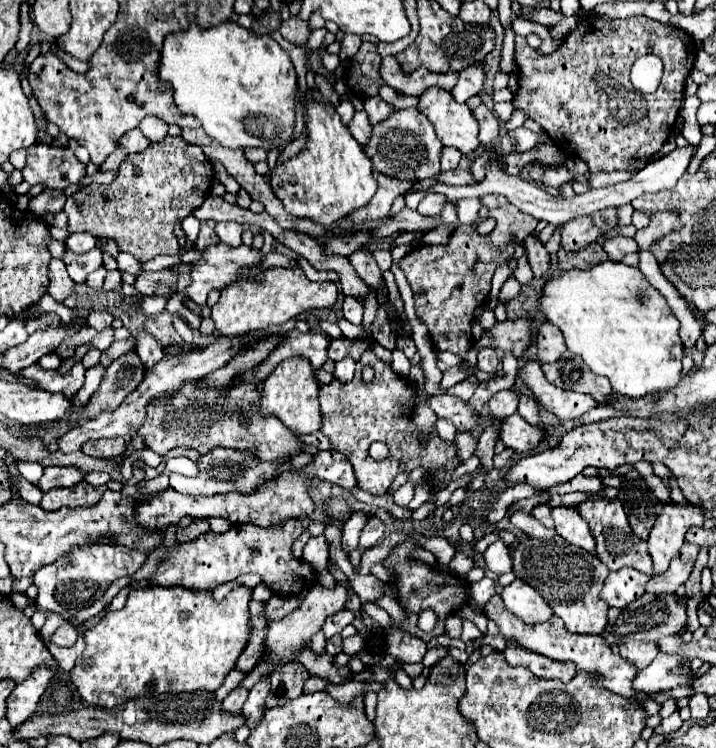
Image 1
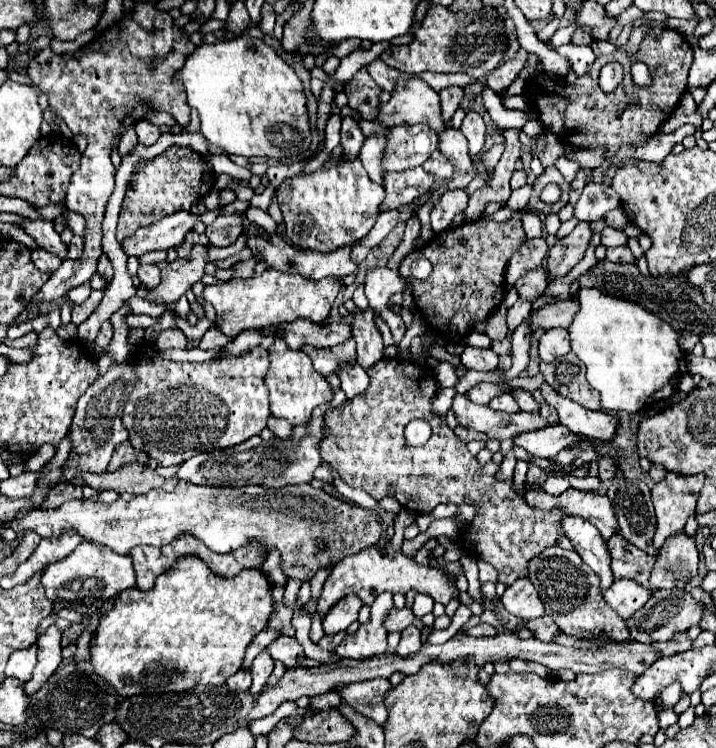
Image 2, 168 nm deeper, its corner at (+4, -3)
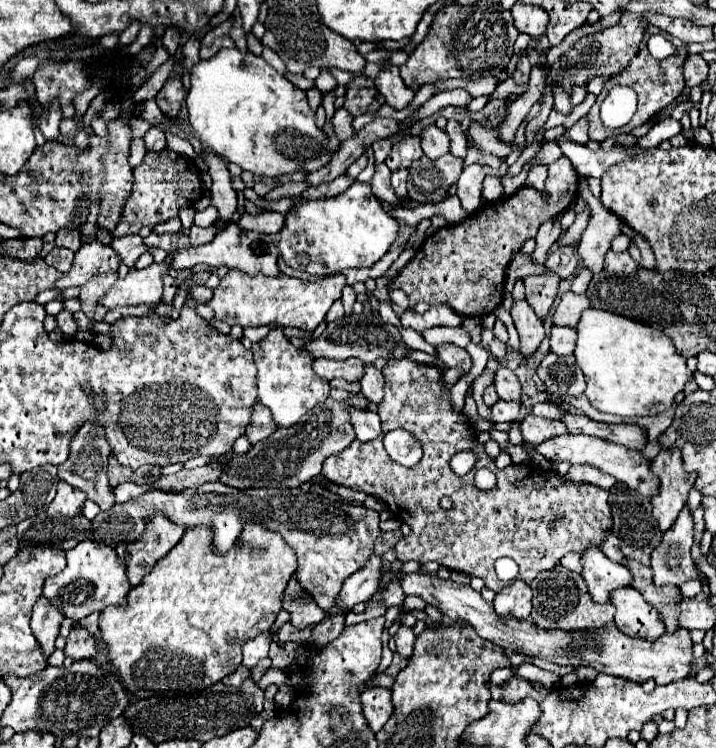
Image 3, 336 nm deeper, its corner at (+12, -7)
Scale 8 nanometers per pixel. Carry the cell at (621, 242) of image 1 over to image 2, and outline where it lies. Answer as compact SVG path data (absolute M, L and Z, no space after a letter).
M622 245L622 247L608 247L606 249L606 259L612 261L612 263L634 263L636 261L632 251L628 251L626 245Z

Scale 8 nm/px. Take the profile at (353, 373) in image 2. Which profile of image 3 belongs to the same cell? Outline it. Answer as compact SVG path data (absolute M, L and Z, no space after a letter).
M348 405L348 413L350 413L352 427L356 431L358 441L372 441L378 435L382 435L378 413L372 413L368 409L356 409L352 405Z

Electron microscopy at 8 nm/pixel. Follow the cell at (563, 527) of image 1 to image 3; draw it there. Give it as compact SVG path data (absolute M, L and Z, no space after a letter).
M590 545L582 553L582 579L596 603L608 603L610 591L630 585L632 573L624 565L612 563L598 545Z

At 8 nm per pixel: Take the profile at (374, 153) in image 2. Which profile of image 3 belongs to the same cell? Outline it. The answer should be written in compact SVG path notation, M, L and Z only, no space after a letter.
M376 163L376 173L370 181L370 187L372 187L372 193L384 201L384 203L396 203L400 205L400 201L396 199L392 187L390 187L390 171L386 167L386 163Z

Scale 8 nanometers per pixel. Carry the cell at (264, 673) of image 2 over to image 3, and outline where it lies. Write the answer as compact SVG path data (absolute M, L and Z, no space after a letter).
M264 633L264 635L260 635L260 637L256 637L256 639L248 641L248 643L244 643L244 647L242 647L244 663L242 665L252 671L260 659L268 657L268 647L270 647L268 633Z

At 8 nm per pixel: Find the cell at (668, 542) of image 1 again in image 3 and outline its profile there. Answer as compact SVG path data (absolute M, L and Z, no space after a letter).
M662 449L650 463L650 471L658 477L658 495L650 497L654 517L660 531L668 531L682 507L686 505L688 491L694 487L696 473L682 469L682 455L676 449Z

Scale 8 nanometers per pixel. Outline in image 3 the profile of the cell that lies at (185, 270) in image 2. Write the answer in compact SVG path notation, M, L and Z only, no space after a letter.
M166 257L162 263L152 263L146 269L130 271L124 279L118 279L110 291L102 297L102 305L114 307L156 307L162 303L162 279L170 271L172 259Z

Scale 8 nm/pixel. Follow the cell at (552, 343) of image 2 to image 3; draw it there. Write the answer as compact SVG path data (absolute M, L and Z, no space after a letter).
M552 327L550 351L556 355L572 355L576 343L576 331L570 327Z

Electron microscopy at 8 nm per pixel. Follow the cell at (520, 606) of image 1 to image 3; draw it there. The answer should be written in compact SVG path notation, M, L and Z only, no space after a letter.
M520 579L512 581L494 597L494 611L502 617L516 617L524 621L530 617L530 609L532 609L532 589Z

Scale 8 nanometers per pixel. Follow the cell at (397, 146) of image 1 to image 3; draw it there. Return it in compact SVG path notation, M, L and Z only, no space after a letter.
M408 135L404 141L396 143L386 159L386 165L390 171L398 171L398 169L408 169L412 165L412 161L416 157L424 155L422 147L420 147L420 137L416 135Z

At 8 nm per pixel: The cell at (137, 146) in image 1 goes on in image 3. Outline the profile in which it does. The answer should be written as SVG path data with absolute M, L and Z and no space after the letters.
M152 127L150 131L146 131L146 135L142 139L144 139L144 145L146 145L148 151L166 149L166 139L164 139L164 133L162 133L160 127Z

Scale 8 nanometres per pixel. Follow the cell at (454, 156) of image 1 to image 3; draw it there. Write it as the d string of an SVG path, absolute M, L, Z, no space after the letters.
M444 155L436 161L422 157L408 169L408 195L418 203L436 203L446 199L452 183L462 173L462 159Z

